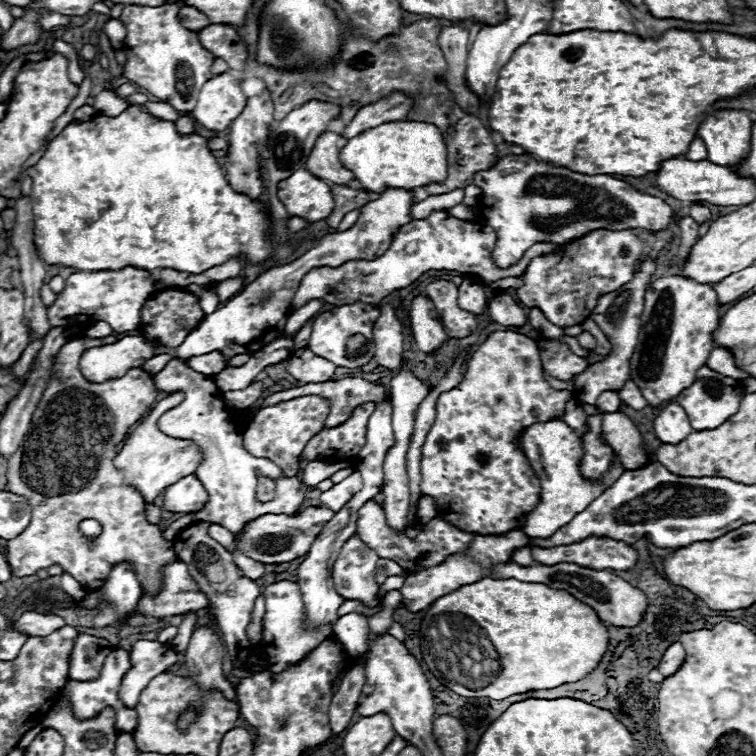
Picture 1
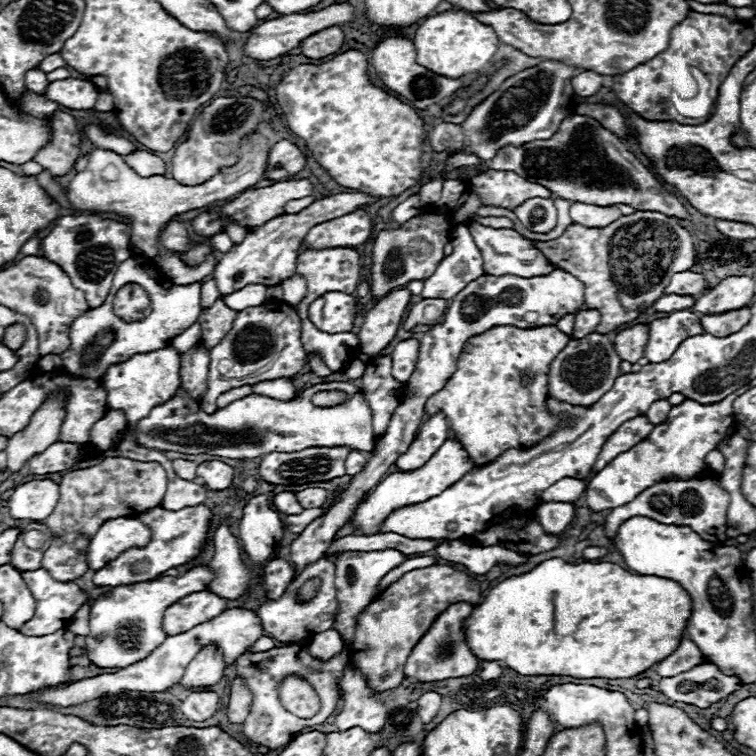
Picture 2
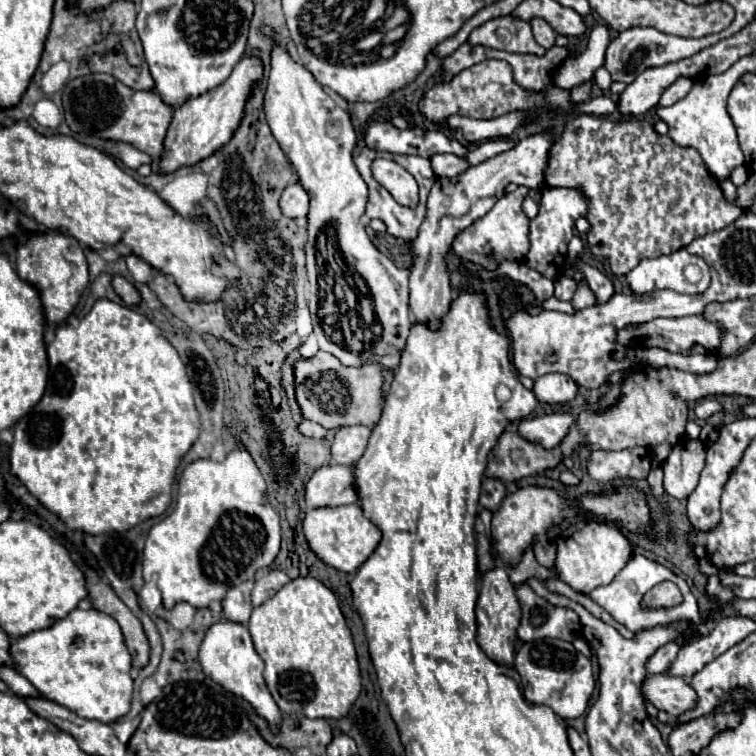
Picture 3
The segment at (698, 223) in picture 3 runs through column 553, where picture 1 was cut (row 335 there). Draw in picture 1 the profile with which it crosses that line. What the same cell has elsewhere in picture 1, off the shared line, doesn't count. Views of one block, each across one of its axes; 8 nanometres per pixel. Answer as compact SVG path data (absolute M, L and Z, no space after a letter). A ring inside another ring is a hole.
M162 290L156 292L142 310L142 334L146 334L152 340L158 340L160 344L168 348L176 348L184 342L184 338L202 322L204 314L198 306L198 298L194 294L184 294L182 290Z

